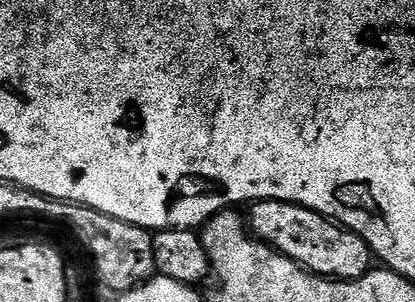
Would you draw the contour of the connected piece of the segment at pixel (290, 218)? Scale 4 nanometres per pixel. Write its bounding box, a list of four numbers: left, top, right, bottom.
[249,201,373,281]

